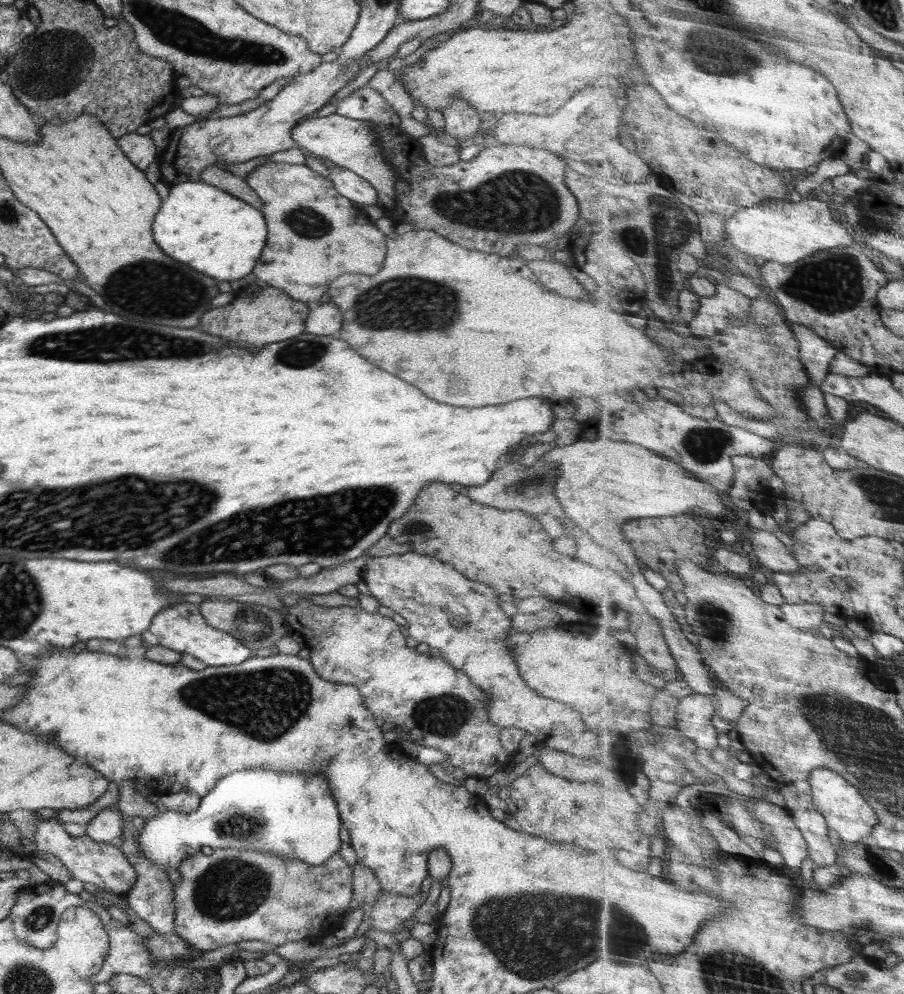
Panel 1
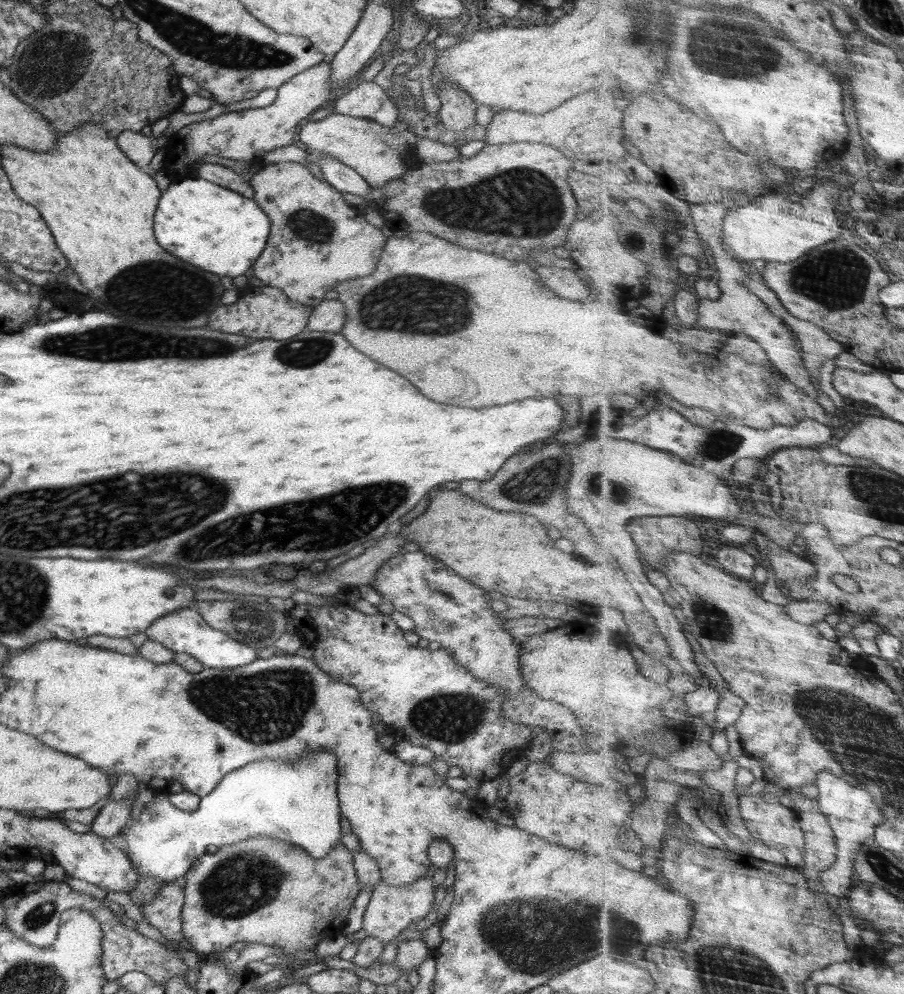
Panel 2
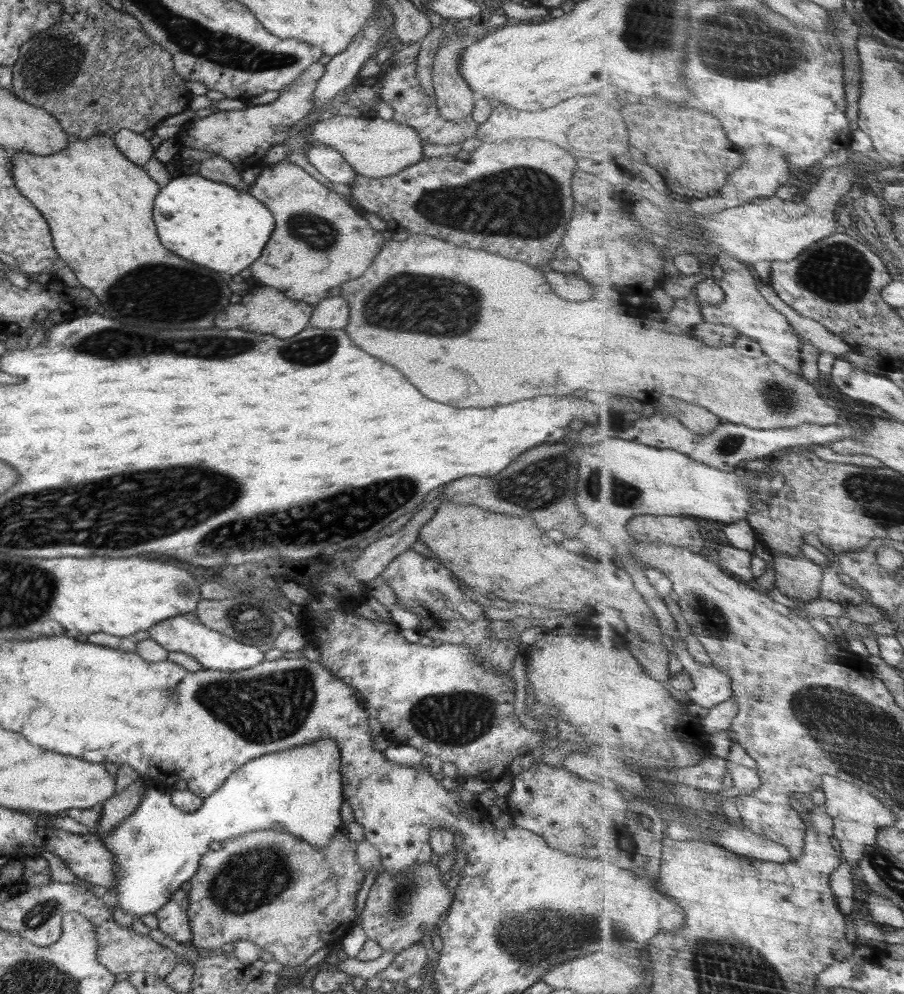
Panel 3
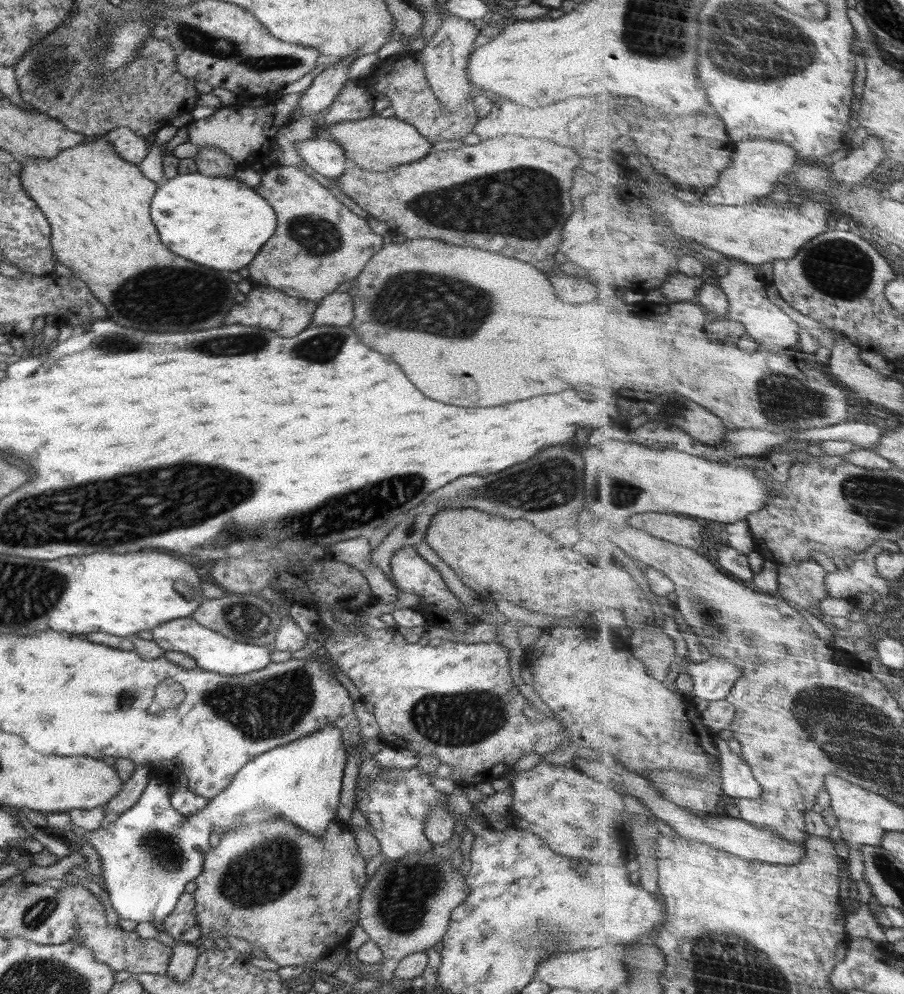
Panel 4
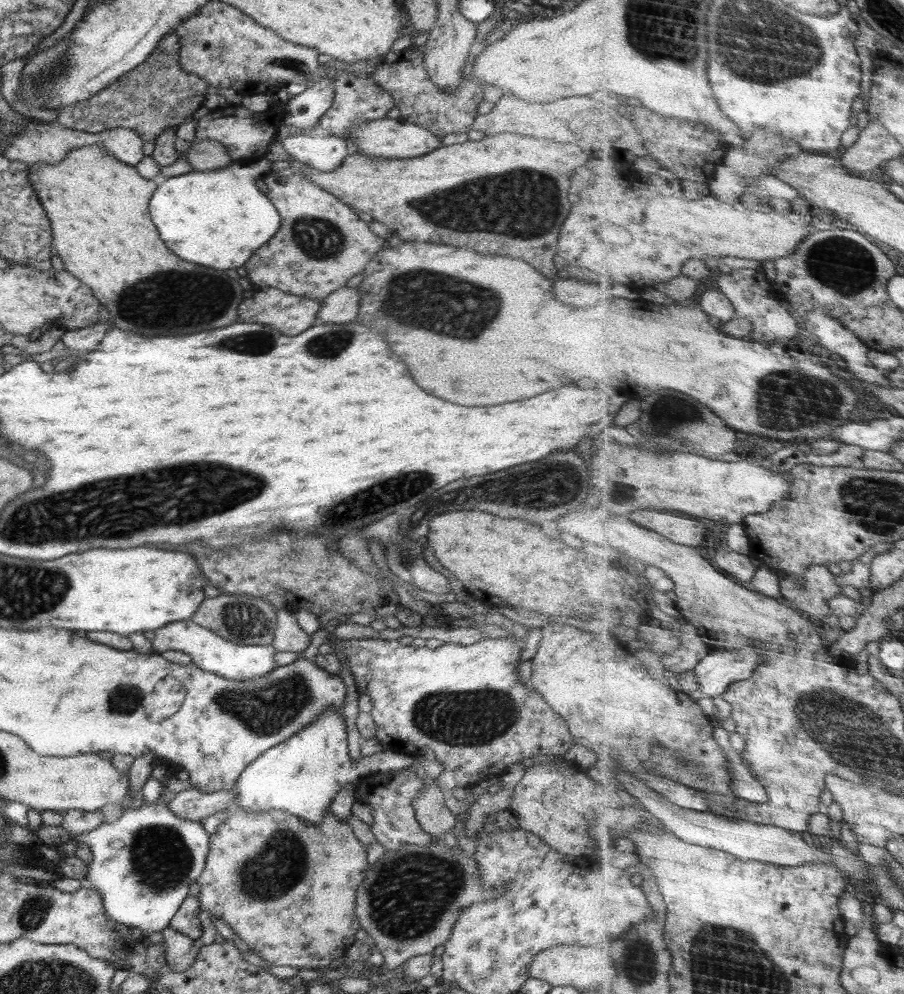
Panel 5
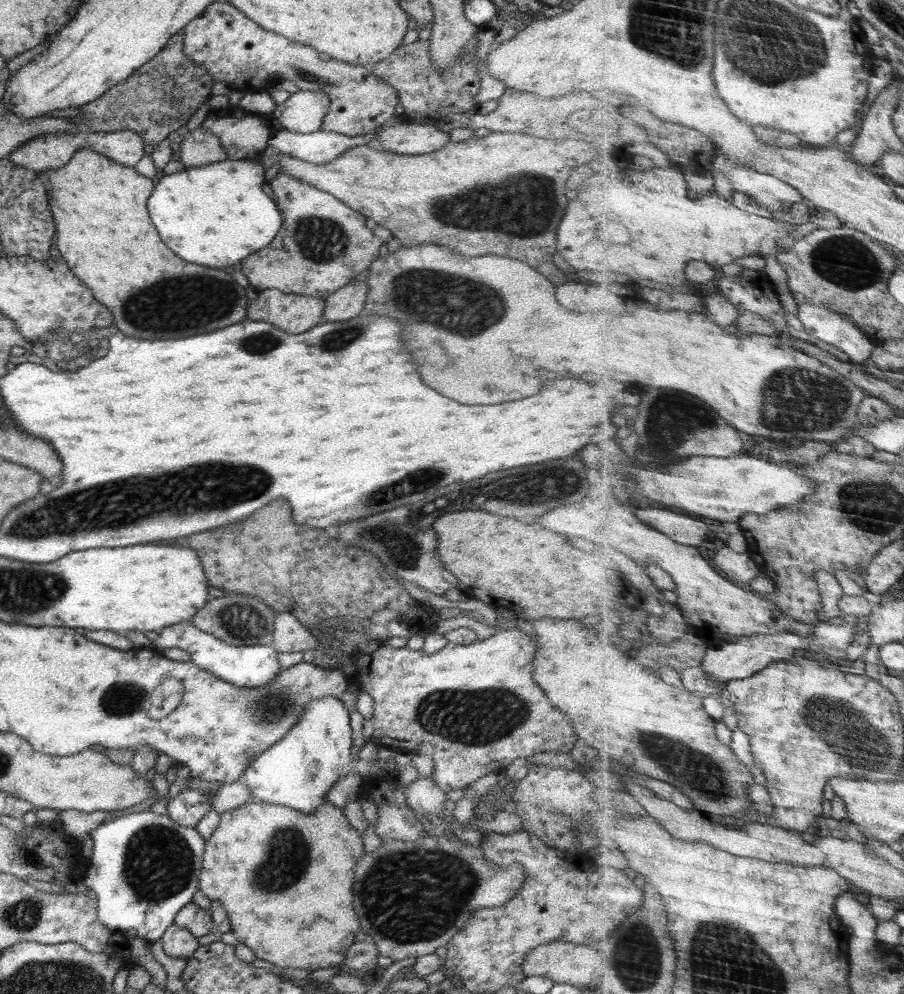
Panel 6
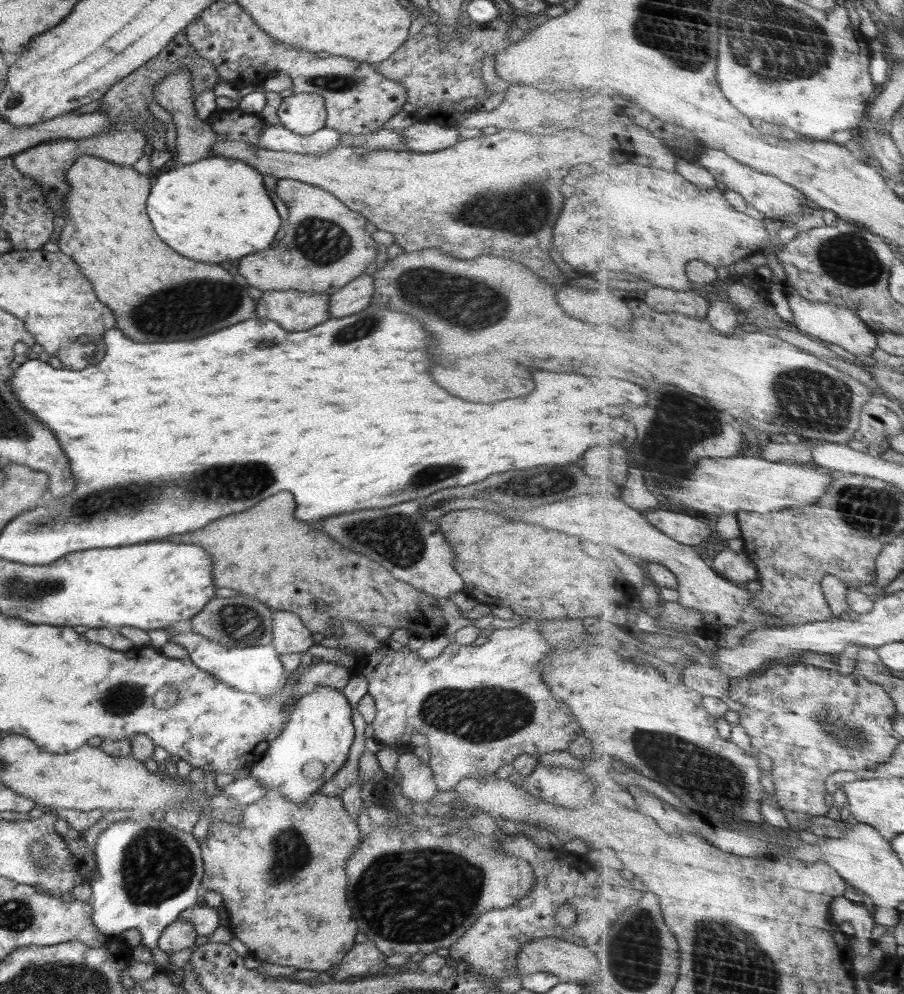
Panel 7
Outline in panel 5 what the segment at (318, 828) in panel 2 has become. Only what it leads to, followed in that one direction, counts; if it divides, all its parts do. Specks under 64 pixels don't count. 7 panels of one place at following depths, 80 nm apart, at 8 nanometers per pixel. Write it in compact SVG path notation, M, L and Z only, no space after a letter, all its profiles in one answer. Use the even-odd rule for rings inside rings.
M327 708L288 741L266 750L257 760L250 762L240 773L234 791L238 793L233 806L246 812L284 810L316 826L322 822L333 798L344 785L355 783L370 773L402 772L416 765L411 754L383 750L372 756L353 761L349 756L345 717L341 712ZM154 778L148 779L142 788L145 802L136 809L124 807L122 816L110 823L102 823L96 830L71 836L61 824L58 826L42 825L36 831L36 839L42 840L47 845L60 846L71 841L76 845L88 844L94 860L88 865L88 873L84 884L100 891L102 902L110 920L110 924L118 922L134 927L134 931L143 938L148 932L162 932L169 926L182 901L188 896L188 888L202 874L205 867L206 856L209 850L209 834L202 827L202 821L191 821L178 818L171 810L160 801L165 792L163 783Z

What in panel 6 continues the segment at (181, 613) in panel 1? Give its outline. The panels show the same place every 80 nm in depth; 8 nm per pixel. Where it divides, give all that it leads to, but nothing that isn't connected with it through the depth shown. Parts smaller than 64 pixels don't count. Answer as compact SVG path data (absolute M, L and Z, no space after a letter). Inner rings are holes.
M191 622L170 625L161 628L157 633L158 637L151 643L153 650L159 653L166 648L185 650L196 666L236 686L246 688L264 686L283 670L276 658L277 650L272 645L232 646L213 634L200 630Z

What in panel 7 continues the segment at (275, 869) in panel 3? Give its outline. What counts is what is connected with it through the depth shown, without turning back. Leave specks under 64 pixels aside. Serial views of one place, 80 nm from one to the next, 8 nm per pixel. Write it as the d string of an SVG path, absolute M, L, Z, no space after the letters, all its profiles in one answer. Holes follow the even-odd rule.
M274 791L268 792L266 796L259 798L252 804L243 807L241 825L235 827L227 822L212 822L209 825L209 833L206 841L200 840L200 857L204 861L204 876L201 878L201 889L213 890L222 896L223 906L228 914L228 928L234 937L241 940L250 950L250 956L260 958L263 961L280 964L280 966L294 966L297 970L333 971L334 967L344 958L344 955L353 947L354 937L358 932L358 923L352 920L350 906L346 902L346 861L356 851L361 842L361 832L357 822L350 818L348 811L344 808L340 797L328 797L323 793L315 793L306 802L296 804L286 800L282 795Z

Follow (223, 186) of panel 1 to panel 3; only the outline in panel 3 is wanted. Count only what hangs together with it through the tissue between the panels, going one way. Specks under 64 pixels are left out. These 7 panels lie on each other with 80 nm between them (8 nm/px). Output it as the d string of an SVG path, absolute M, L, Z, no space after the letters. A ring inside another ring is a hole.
M213 154L212 157L199 162L200 168L198 174L214 182L224 182L228 186L248 191L248 186L240 177L240 167L235 166L229 160L226 160L219 154Z

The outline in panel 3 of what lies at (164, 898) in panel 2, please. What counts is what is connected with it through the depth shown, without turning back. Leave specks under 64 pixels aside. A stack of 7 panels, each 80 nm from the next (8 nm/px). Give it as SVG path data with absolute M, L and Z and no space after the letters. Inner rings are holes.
M181 888L174 892L169 901L156 914L158 927L164 934L179 943L189 944L192 938L187 908L187 893Z

